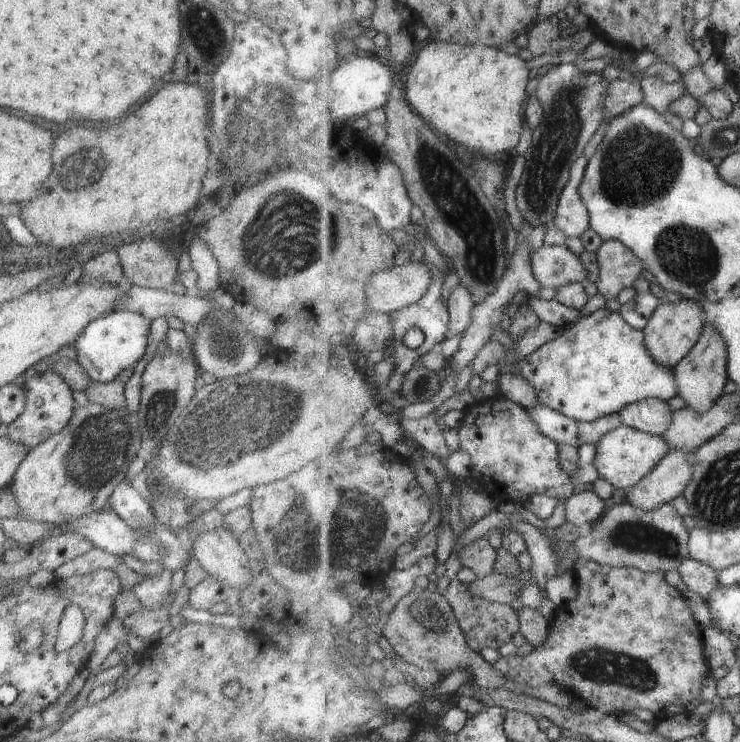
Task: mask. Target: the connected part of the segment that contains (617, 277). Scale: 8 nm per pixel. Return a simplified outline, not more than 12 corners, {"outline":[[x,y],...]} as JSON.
{"outline":[[622,240],[598,249],[599,292],[607,299],[633,287],[645,262]]}

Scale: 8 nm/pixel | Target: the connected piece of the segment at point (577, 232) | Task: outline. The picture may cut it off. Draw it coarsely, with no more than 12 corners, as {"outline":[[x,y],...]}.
{"outline":[[591,158],[573,166],[554,225],[567,238],[580,238],[593,226],[581,193]]}

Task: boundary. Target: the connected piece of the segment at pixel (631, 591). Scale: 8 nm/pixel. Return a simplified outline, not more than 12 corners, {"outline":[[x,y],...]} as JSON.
{"outline":[[578,560],[546,644],[494,666],[611,715],[690,715],[712,669],[663,571]]}

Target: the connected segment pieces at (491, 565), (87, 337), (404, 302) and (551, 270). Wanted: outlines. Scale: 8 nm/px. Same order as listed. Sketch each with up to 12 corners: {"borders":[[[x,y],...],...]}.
{"borders":[[[484,536],[460,553],[462,566],[488,576],[499,551]],[[129,310],[93,320],[75,342],[97,383],[136,366],[151,320]],[[408,262],[368,282],[372,312],[420,302],[433,283],[432,264]],[[545,243],[533,269],[544,287],[590,283],[586,264],[565,244]]]}

